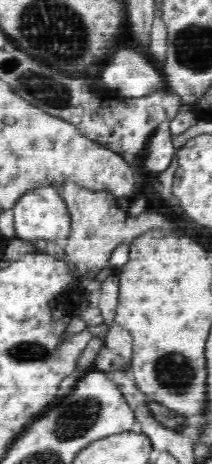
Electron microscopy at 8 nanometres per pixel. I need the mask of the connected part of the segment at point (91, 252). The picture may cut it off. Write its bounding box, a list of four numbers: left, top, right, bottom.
[59,182,172,280]

